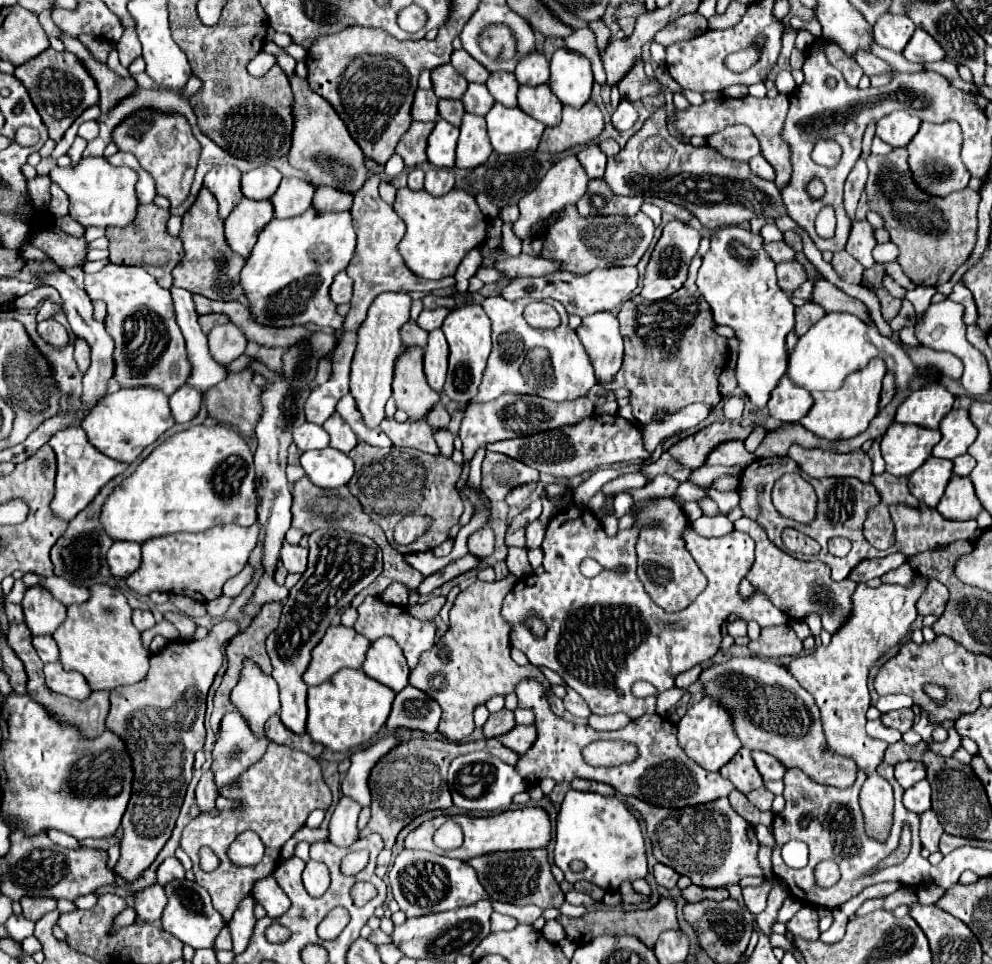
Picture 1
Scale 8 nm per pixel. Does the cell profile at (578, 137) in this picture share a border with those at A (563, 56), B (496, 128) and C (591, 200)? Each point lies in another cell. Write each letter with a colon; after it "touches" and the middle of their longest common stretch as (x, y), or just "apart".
A: touches (576, 108)
B: touches (540, 137)
C: apart

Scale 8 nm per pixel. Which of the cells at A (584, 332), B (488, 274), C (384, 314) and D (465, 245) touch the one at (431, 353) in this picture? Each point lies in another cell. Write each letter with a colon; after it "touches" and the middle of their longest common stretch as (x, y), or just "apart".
A: apart
B: apart
C: apart
D: apart

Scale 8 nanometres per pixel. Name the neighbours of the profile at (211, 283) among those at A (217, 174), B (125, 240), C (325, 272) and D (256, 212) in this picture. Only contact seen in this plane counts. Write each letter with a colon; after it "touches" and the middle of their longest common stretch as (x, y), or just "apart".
A: touches (216, 202)
B: touches (179, 260)
C: touches (239, 276)
D: touches (229, 245)

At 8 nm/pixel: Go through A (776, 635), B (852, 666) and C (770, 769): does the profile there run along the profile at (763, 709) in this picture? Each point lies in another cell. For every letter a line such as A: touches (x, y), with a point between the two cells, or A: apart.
A: touches (762, 657)
B: touches (820, 720)
C: touches (772, 756)

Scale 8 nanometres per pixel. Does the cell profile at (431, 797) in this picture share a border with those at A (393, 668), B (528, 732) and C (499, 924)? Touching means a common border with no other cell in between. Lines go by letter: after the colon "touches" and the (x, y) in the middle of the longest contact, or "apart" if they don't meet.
A: apart
B: touches (507, 746)
C: apart

